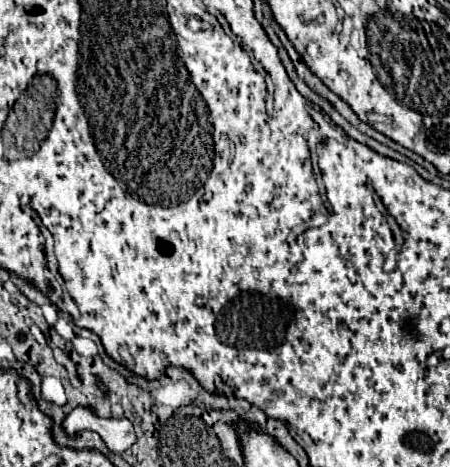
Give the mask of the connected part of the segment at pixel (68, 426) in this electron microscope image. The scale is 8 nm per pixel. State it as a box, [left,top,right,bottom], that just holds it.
[63,407,103,435]

